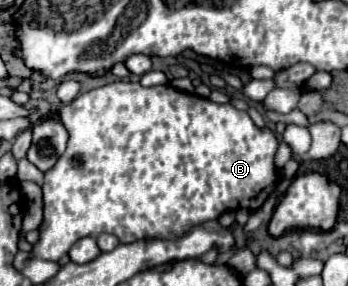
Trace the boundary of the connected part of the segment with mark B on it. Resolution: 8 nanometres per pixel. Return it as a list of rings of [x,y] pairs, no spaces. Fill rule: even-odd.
[[[118,80],[114,84],[106,84],[102,88],[96,88],[96,90],[80,94],[70,104],[60,106],[56,112],[58,112],[60,122],[68,130],[70,140],[68,140],[66,152],[60,156],[56,166],[50,172],[44,174],[44,186],[42,186],[42,190],[44,190],[44,220],[40,224],[40,242],[34,246],[34,252],[32,252],[34,258],[56,262],[64,254],[68,254],[70,246],[74,242],[78,242],[80,238],[98,236],[102,232],[118,236],[118,240],[122,244],[136,242],[136,240],[142,240],[142,238],[178,238],[190,226],[214,220],[214,218],[218,218],[224,212],[230,212],[230,210],[256,212],[258,208],[262,208],[266,198],[276,188],[278,172],[276,172],[276,168],[272,164],[272,158],[276,154],[278,142],[276,142],[274,134],[270,130],[256,128],[256,124],[252,122],[248,112],[242,112],[242,110],[238,110],[238,108],[234,108],[230,104],[216,104],[216,102],[210,102],[208,98],[200,98],[196,94],[180,92],[180,90],[176,90],[170,84],[158,84],[158,86],[144,88],[140,82]]]

